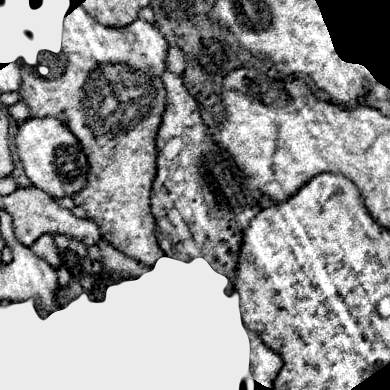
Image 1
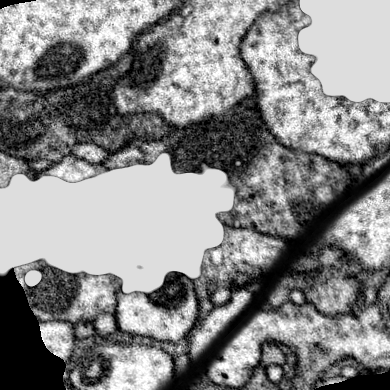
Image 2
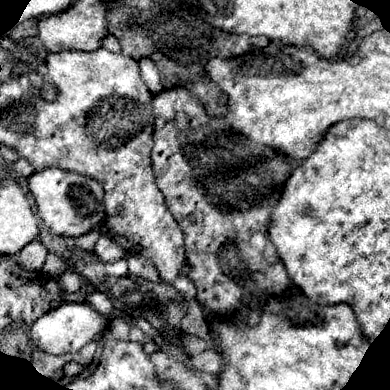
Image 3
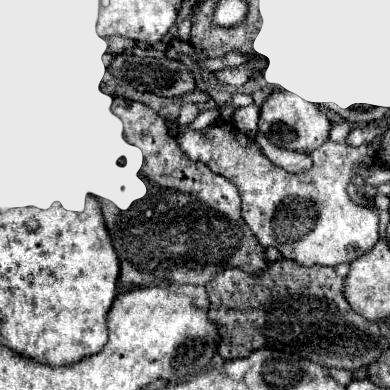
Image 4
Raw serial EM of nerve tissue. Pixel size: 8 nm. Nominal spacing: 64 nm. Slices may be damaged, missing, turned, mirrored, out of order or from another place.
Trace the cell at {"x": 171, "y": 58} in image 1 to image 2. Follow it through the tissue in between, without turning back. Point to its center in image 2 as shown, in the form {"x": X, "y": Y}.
{"x": 92, "y": 152}

